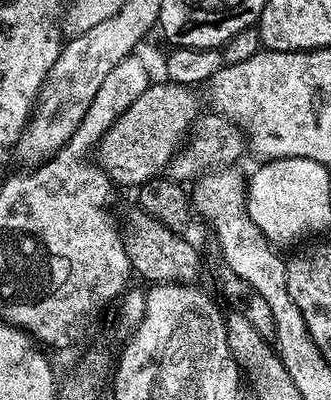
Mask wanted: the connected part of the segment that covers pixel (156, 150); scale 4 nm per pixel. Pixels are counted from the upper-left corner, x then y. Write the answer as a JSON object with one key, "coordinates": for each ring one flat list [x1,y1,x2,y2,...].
{"coordinates":[[166,81,152,82,151,86,145,89,145,93,141,93,141,97,137,97,137,101,133,101,133,105,129,105,129,109,125,109,125,113,121,113,121,117,117,117,113,125,109,125,109,129,97,144,97,151,99,150,97,167,107,175,112,184,119,186,120,183,123,187,138,189,150,179,164,174,165,168,180,146,179,139,184,138,195,122,196,116,200,114,201,108,195,104,193,95,194,92,190,87,179,87,175,83]]}

